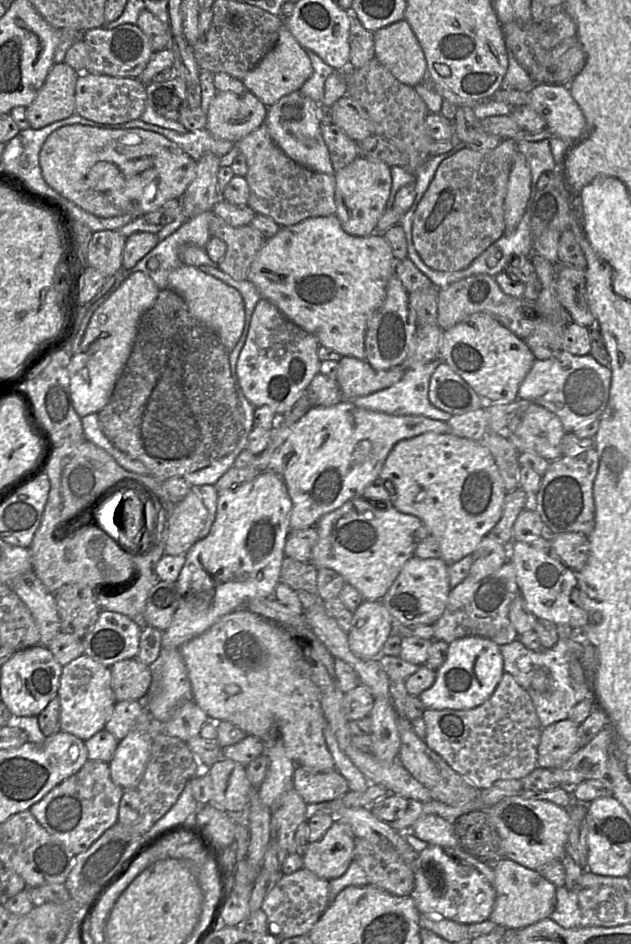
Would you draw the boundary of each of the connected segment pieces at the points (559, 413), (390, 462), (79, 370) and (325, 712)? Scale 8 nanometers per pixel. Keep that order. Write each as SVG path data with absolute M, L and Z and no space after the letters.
M565 351L546 360L535 360L518 388L518 398L538 404L554 413L566 433L599 419L605 410L611 385L611 371L590 354L573 355Z
M426 432L397 442L385 460L379 478L390 481L393 486L392 506L401 513L418 517L428 528L430 536L437 539L440 558L448 565L472 554L500 520L507 495L490 451L474 440L449 432Z
M143 272L120 277L107 292L107 299L94 311L77 352L68 365L70 394L80 418L98 413L109 401L131 354L142 315L154 304L159 288Z
M239 608L215 622L201 635L179 648L186 665L193 701L215 722L227 721L248 735L263 737L267 731L277 728L287 756L296 766L319 772L335 770L324 736L328 723L332 726L340 749L350 758L370 783L385 787L410 801L429 802L435 799L431 793L398 761L383 763L370 752L362 751L351 743L349 721L342 708L344 693L338 687L334 672L336 659L310 628L282 627L260 615Z

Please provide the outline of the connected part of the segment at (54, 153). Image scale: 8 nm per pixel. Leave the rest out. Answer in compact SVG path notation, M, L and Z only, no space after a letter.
M82 124L65 125L53 131L41 147L39 163L42 176L50 187L101 218L120 215L142 217L168 200L179 199L197 172L197 160L158 133L142 129L99 129Z

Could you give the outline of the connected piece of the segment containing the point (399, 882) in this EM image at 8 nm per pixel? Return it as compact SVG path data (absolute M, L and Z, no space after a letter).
M357 839L354 860L364 869L369 884L395 896L411 896L414 873L394 850L385 850L365 839Z

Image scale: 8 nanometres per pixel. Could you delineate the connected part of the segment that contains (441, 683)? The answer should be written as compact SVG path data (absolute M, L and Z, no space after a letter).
M466 636L448 646L444 663L436 670L433 685L419 698L427 710L470 710L486 702L494 693L504 674L499 645L481 636Z

